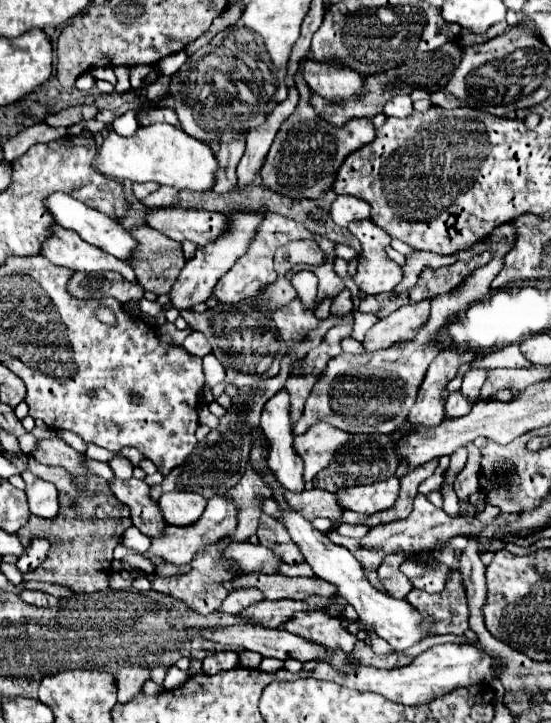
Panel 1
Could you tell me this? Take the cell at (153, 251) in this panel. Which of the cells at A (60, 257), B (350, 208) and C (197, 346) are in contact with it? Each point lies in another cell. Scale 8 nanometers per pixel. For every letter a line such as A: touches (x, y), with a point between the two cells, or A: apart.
A: touches (133, 270)
B: apart
C: apart

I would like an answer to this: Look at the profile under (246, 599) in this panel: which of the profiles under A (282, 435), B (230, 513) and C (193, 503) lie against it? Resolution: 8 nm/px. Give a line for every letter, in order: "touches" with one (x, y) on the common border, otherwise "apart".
A: apart
B: apart
C: apart

